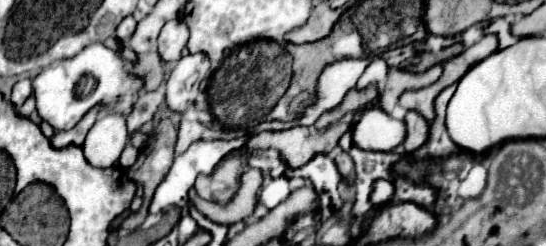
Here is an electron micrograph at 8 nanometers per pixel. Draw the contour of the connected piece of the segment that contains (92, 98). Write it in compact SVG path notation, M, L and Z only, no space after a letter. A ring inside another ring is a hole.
M93 43L85 47L81 53L77 53L73 59L61 59L47 69L43 69L35 79L33 79L33 95L37 99L37 111L43 121L47 121L51 127L57 131L67 131L75 127L81 117L93 109L95 105L99 107L109 107L113 113L123 113L129 115L133 111L133 105L145 85L143 77L137 77L133 73L127 73L123 67L123 59L117 51L105 47L103 43ZM83 77L95 77L97 85L91 93L81 93L77 87Z

